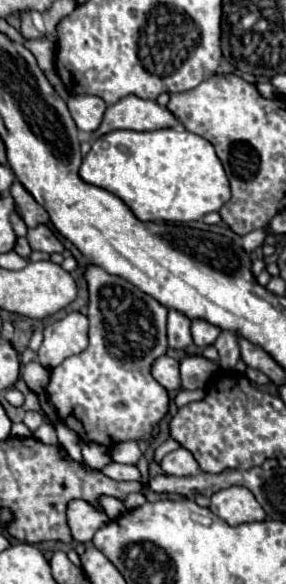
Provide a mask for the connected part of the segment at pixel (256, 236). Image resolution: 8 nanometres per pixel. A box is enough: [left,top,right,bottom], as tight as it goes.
[242,229,268,253]

